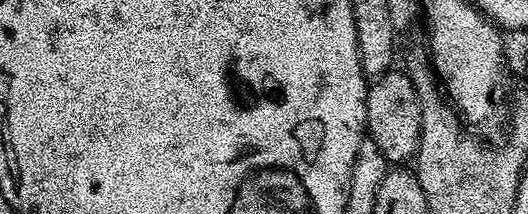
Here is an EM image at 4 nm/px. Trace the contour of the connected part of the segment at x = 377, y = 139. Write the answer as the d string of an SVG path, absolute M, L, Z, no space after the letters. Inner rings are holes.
M389 70L377 77L368 87L365 129L369 139L388 159L389 165L400 166L411 161L421 134L421 106L416 87L406 73ZM408 160L408 161L404 161Z

